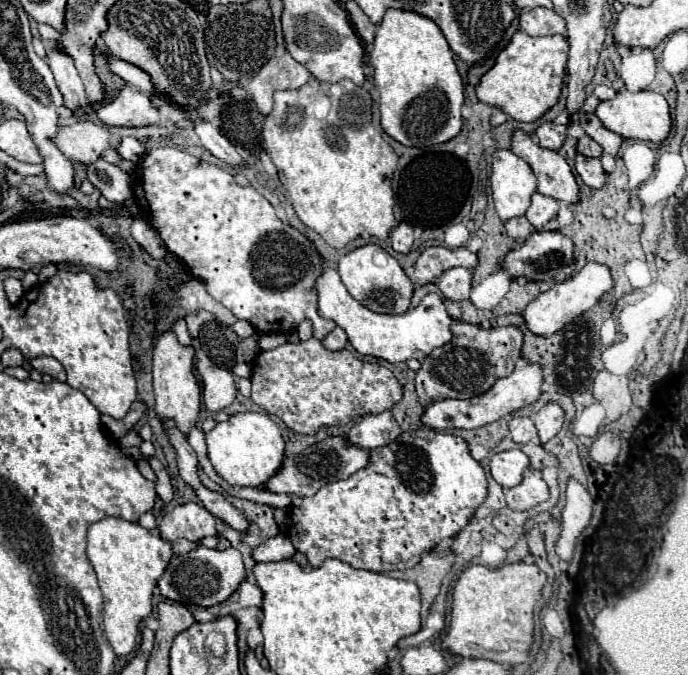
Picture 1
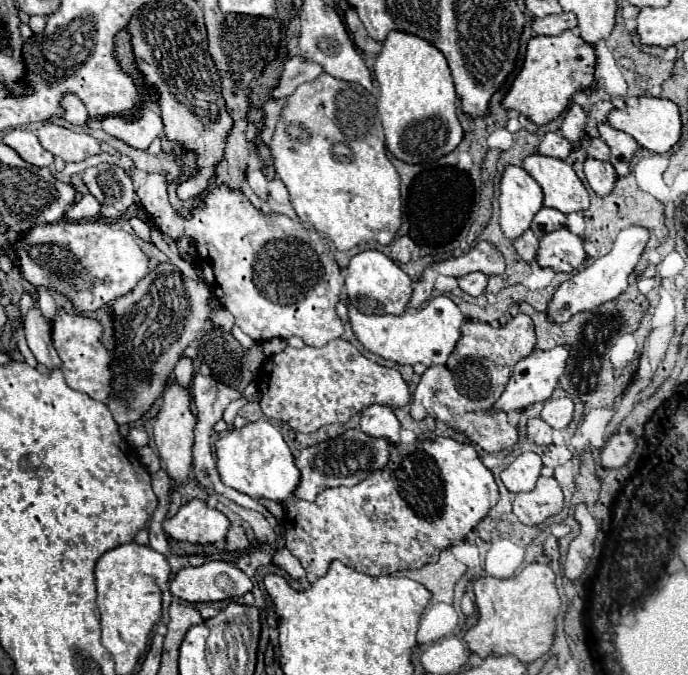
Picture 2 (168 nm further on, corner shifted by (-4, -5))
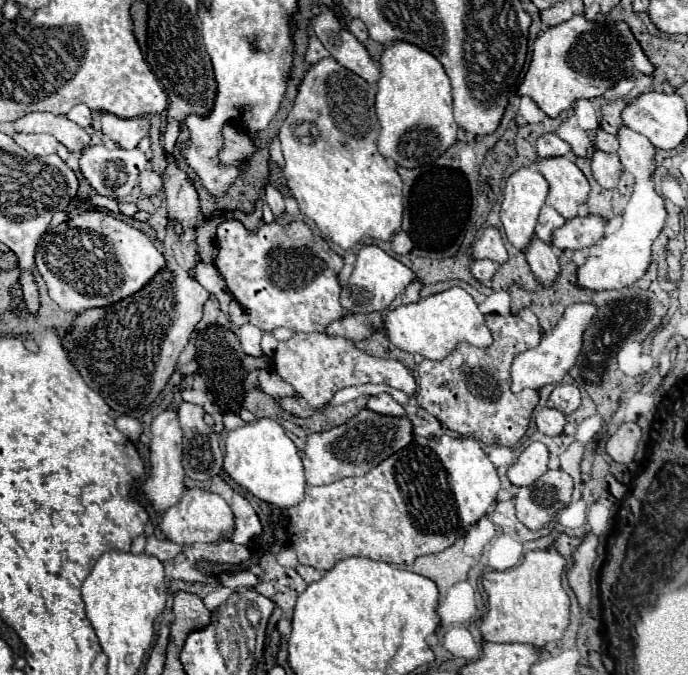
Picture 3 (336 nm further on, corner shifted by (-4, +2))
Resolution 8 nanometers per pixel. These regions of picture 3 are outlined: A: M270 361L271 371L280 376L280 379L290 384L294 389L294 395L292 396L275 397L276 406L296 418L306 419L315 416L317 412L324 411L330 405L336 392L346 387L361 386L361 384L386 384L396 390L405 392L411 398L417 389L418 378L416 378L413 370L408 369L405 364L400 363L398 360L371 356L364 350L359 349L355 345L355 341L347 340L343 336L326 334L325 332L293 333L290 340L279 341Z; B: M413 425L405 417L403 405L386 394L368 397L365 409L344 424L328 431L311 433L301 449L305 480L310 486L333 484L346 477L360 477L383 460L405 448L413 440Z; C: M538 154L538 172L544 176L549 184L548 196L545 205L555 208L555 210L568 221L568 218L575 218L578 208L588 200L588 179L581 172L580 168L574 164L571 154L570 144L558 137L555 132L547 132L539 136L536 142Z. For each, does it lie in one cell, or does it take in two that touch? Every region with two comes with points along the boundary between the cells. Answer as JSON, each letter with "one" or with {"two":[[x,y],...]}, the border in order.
{"A":"one","B":{"two":[[365,409],[390,416],[404,415]]},"C":{"two":[[569,156],[554,155],[539,158]]}}

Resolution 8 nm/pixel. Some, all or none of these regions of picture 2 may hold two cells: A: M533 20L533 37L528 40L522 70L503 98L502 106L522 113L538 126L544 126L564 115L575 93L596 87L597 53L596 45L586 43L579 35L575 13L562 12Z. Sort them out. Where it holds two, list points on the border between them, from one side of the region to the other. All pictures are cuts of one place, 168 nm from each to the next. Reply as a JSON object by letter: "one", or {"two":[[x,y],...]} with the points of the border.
{"A":{"two":[[575,29],[568,28],[555,35],[533,36]]}}

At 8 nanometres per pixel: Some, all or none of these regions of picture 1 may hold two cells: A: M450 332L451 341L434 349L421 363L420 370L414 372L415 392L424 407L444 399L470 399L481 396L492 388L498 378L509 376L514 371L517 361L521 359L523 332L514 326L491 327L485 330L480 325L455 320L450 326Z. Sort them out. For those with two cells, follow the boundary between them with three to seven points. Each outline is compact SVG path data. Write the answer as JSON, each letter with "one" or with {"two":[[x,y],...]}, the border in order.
{"A":"one"}

